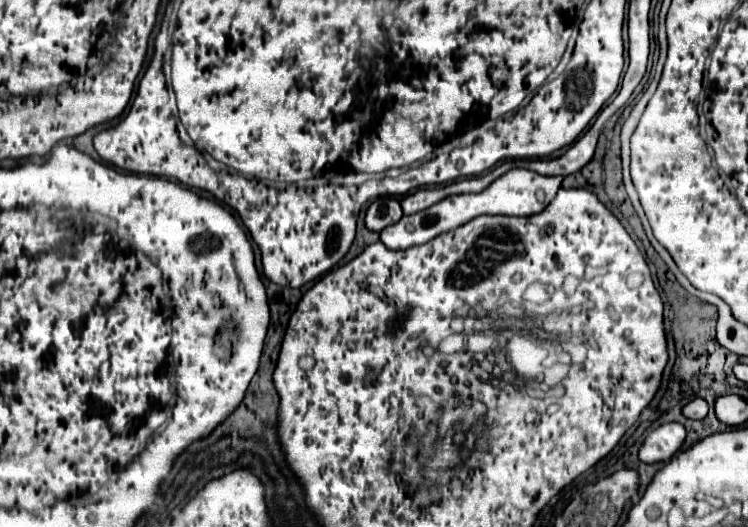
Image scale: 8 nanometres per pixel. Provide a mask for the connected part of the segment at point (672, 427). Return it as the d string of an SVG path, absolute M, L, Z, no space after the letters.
M678 422L662 424L658 430L654 430L646 436L646 440L642 442L642 446L638 450L638 458L648 464L660 462L660 460L670 460L682 446L684 438L686 438L686 430L682 424L678 424Z

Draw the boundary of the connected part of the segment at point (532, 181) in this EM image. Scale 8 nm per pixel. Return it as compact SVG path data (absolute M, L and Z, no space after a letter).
M512 168L510 172L506 172L504 176L494 180L480 194L454 194L454 196L448 196L448 198L436 202L434 206L430 206L422 212L402 216L400 222L396 222L396 224L392 224L380 232L380 242L390 250L400 250L400 248L424 244L424 242L436 238L438 234L450 232L456 226L462 226L468 220L482 216L482 214L532 216L532 214L542 212L554 200L560 184L562 184L560 176L540 176L540 174L526 170L526 168Z

